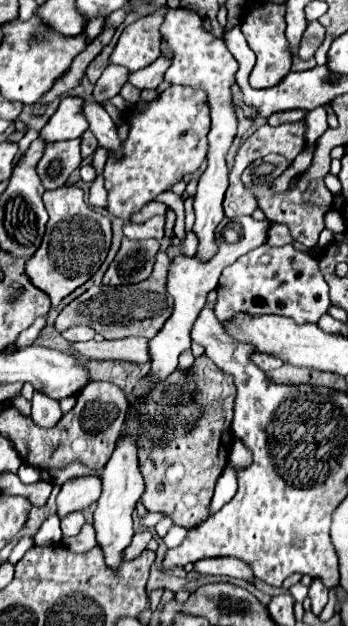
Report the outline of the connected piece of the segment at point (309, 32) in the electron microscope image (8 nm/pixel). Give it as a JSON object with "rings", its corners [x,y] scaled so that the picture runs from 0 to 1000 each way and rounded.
{"rings":[[[911,34],[888,35],[865,64],[856,89],[871,96],[899,93],[934,59],[934,45]]]}

